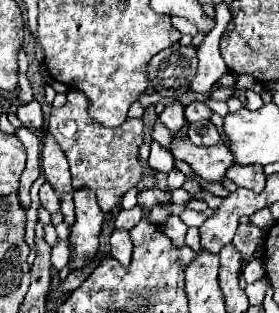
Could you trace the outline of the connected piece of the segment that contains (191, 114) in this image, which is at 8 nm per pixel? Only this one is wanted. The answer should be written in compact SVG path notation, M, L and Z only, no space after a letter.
M192 101L190 105L186 105L186 117L190 123L194 121L202 121L202 119L210 119L214 115L214 111L210 107L206 107L200 101Z

